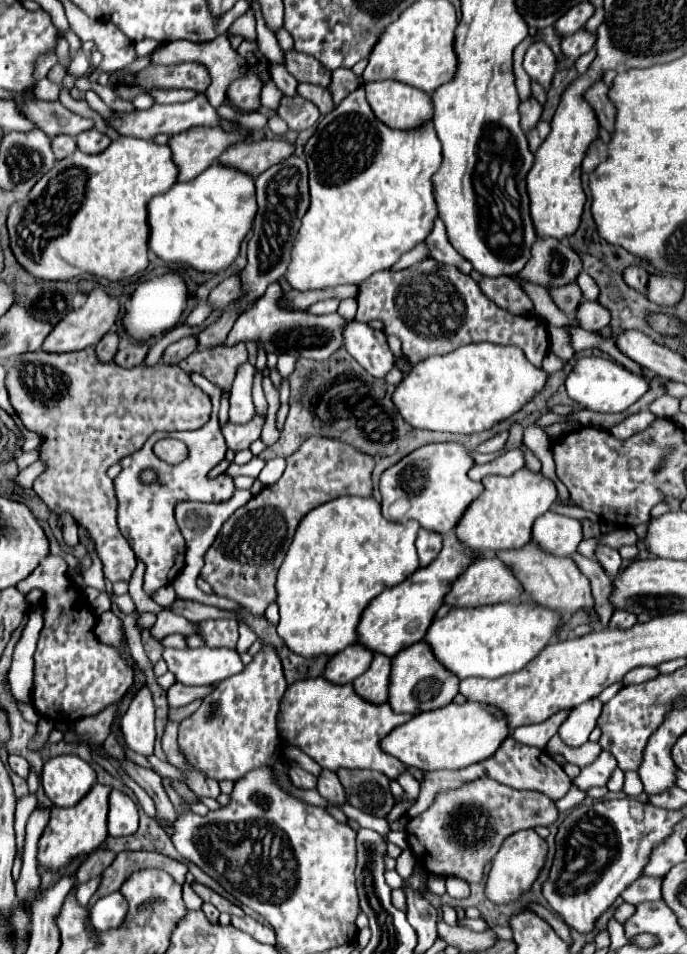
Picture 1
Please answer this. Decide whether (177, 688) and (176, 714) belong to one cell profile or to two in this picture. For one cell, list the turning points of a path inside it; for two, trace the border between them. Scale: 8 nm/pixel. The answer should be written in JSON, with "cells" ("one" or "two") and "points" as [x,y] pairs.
{"cells":"two","points":[[169,708],[177,709],[178,707],[189,705],[190,703],[192,703],[192,701],[195,701],[199,698],[202,698],[203,700]]}

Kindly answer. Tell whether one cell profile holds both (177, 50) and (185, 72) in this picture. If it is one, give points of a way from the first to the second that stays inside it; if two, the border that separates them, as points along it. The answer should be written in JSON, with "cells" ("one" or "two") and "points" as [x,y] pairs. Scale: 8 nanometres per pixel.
{"cells":"two","points":[[149,66],[159,64],[165,66],[179,65],[180,63],[185,62],[202,64],[209,71],[210,77],[212,78],[211,85],[205,93]]}

